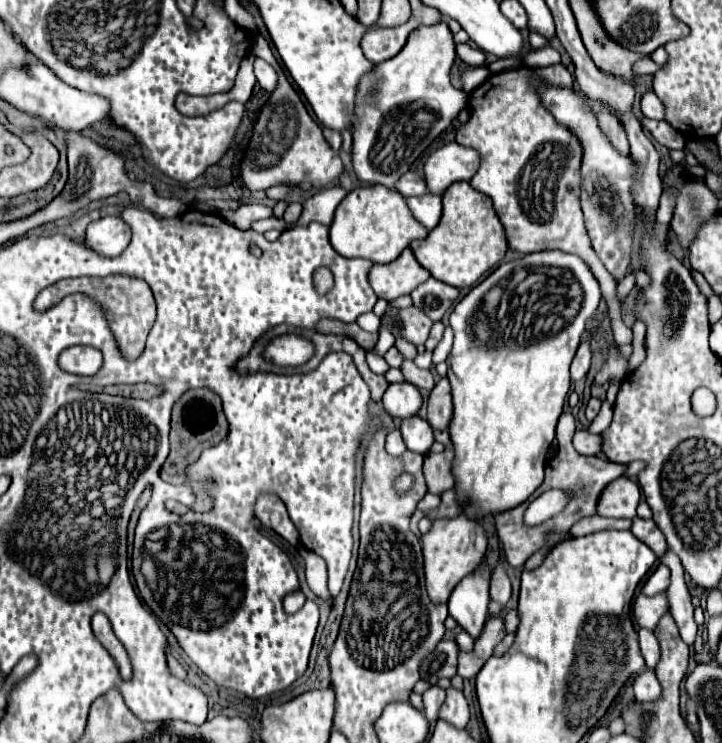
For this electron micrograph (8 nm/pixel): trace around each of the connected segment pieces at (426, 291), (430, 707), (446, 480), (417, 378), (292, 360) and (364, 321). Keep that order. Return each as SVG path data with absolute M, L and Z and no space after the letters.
M429 278L421 286L417 286L415 292L411 292L413 306L423 310L431 320L441 320L457 296L457 288L451 288L449 284L439 282L435 278Z
M431 686L425 694L423 694L423 702L425 702L425 716L427 720L433 724L437 722L437 712L441 708L441 704L445 702L445 690L439 686Z
M445 448L441 454L433 452L425 454L423 476L431 494L443 494L445 490L451 490L455 486L451 474L451 462L453 462L453 450L449 448Z
M405 360L403 366L401 366L403 374L405 374L405 380L411 382L413 386L417 388L423 388L423 390L431 390L435 386L433 382L433 374L429 370L421 370L413 364L413 360Z
M283 334L273 338L265 350L263 360L277 366L301 366L315 352L315 346L299 334Z
M373 312L361 314L355 322L357 322L363 330L367 330L367 332L377 332L377 330L379 330L379 318L377 318Z

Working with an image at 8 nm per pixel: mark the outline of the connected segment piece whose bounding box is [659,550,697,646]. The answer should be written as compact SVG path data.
M667 550L661 558L661 564L665 564L671 570L671 584L667 588L667 600L671 606L671 616L675 618L677 626L679 626L679 634L683 638L685 644L693 644L695 636L697 636L697 624L693 620L693 606L691 606L691 594L689 588L685 584L685 570L679 562L679 558L675 558L675 554L671 554L671 550Z

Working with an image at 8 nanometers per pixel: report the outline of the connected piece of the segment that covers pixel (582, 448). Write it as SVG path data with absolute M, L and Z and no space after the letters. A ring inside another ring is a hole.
M579 430L575 436L573 436L573 446L579 454L585 454L585 456L595 456L597 452L601 452L601 436L599 434L589 434L587 430Z

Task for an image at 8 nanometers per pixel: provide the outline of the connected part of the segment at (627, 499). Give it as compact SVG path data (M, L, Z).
M621 476L615 482L609 482L607 490L603 490L597 514L609 518L635 518L639 498L641 498L639 486L627 476Z

